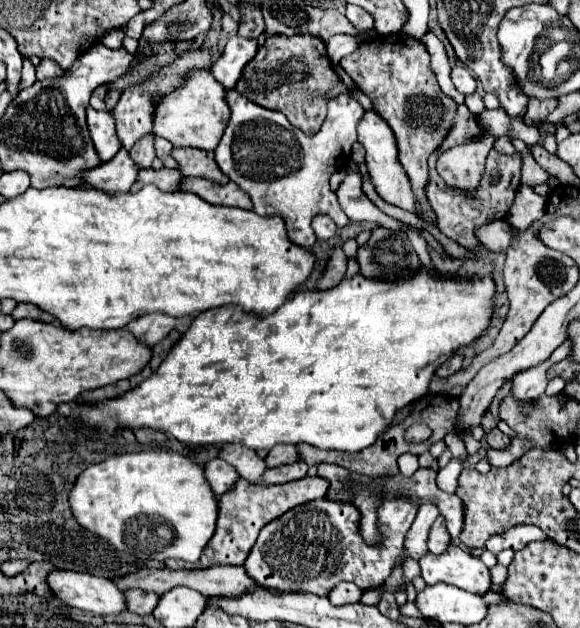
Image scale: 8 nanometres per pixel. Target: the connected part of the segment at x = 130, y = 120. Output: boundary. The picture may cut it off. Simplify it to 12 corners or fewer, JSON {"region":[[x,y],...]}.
{"region":[[192,51],[156,77],[122,91],[112,115],[126,151],[152,133],[154,101],[190,69],[210,69],[208,51]]}

